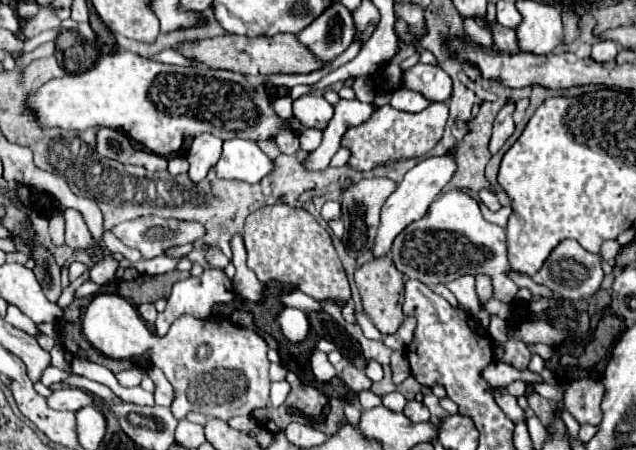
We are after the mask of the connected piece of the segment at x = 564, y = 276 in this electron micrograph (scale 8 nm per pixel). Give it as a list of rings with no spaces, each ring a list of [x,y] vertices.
[[[562,240],[552,250],[552,254],[544,262],[544,266],[536,272],[534,282],[548,286],[560,298],[580,300],[580,298],[590,298],[600,288],[602,278],[604,278],[604,272],[602,272],[602,264],[600,264],[598,254],[584,250],[576,240]]]

